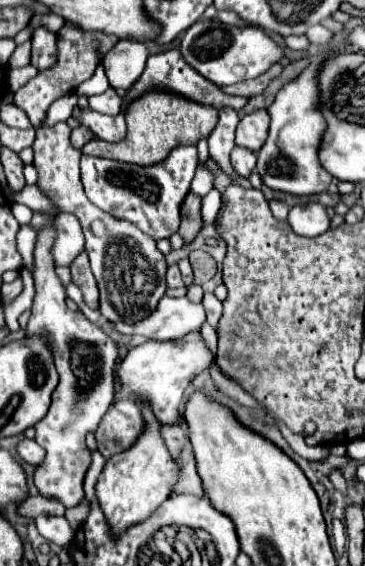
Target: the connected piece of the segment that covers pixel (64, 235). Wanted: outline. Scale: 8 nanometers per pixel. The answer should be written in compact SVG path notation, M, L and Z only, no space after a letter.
M59 213L53 219L55 227L55 243L51 247L51 255L55 265L71 265L73 259L83 251L83 231L79 227L79 219L71 213Z

